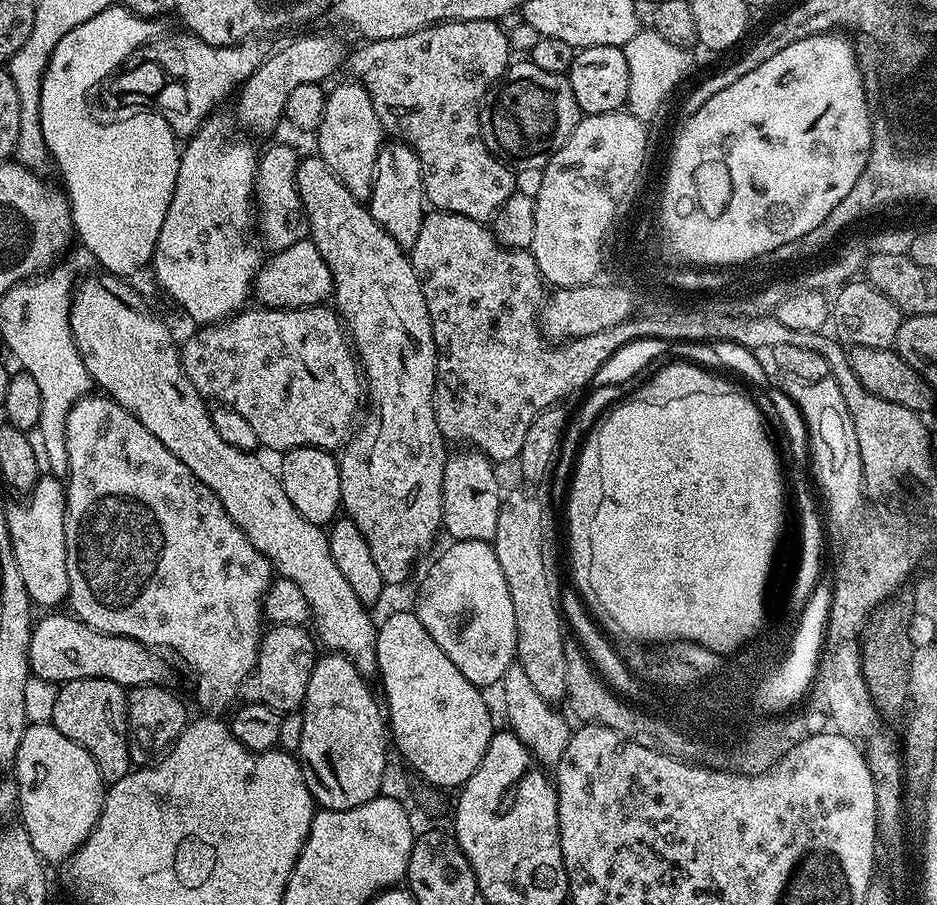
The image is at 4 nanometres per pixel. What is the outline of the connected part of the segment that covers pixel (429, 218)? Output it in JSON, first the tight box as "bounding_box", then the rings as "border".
{"bounding_box":[410,210,622,462],"border":[[[432,210],[427,213],[422,222],[422,230],[418,234],[418,242],[410,249],[412,265],[420,279],[422,294],[426,298],[426,310],[430,310],[430,322],[432,323],[432,333],[434,334],[434,346],[436,347],[436,421],[438,430],[445,441],[456,443],[456,446],[467,446],[475,450],[479,455],[488,457],[493,462],[499,460],[515,461],[522,450],[522,442],[526,438],[526,430],[530,430],[530,422],[542,414],[542,410],[553,407],[557,402],[564,402],[571,392],[576,392],[579,388],[584,388],[592,384],[594,374],[602,367],[602,362],[614,354],[622,343],[620,328],[602,330],[598,334],[589,336],[579,336],[577,340],[560,342],[553,347],[540,330],[540,309],[546,303],[546,281],[540,275],[536,259],[531,251],[506,248],[496,239],[491,227],[485,226],[479,220],[471,220],[462,214],[453,212],[442,212]]]}

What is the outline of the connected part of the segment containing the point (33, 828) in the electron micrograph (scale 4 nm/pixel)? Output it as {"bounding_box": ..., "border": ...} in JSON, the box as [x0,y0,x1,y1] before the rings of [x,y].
{"bounding_box":[14,722,106,865],"border":[[[51,722],[29,723],[26,734],[22,734],[22,746],[18,746],[14,779],[20,791],[18,816],[24,819],[22,826],[41,860],[49,865],[71,860],[102,814],[106,781],[94,758]]]}

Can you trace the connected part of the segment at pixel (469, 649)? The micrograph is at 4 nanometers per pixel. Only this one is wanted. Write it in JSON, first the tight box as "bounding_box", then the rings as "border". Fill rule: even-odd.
{"bounding_box":[414,540,516,685],"border":[[[458,540],[449,543],[449,548],[428,568],[428,577],[420,584],[414,611],[417,618],[426,626],[430,638],[442,646],[446,658],[462,670],[471,684],[499,685],[506,670],[516,660],[516,623],[514,622],[514,602],[510,602],[510,590],[496,551],[486,540]]]}

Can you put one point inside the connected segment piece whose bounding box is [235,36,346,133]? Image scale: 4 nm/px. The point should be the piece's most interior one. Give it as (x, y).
(310, 59)

